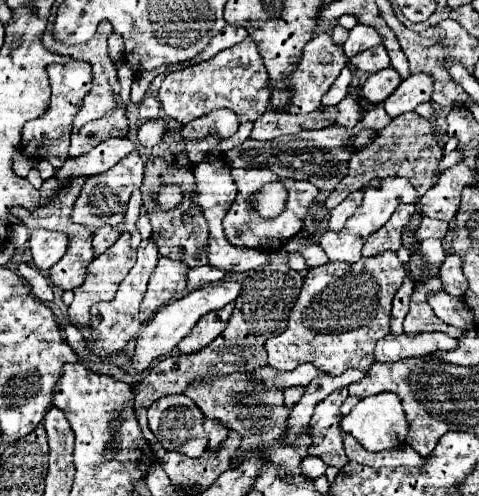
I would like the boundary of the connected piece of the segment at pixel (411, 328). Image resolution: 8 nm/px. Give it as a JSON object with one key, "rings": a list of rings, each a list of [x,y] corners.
{"rings":[[[417,282],[415,292],[411,296],[411,304],[409,304],[409,312],[405,316],[403,322],[403,330],[407,334],[417,334],[417,332],[447,332],[453,338],[461,338],[463,332],[455,326],[445,324],[443,320],[439,320],[435,316],[435,312],[431,310],[429,302],[427,302],[427,294],[429,294],[429,286],[427,282]]]}

